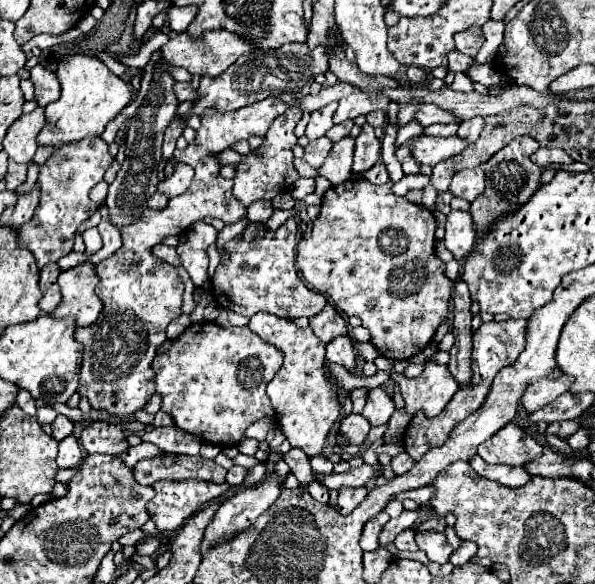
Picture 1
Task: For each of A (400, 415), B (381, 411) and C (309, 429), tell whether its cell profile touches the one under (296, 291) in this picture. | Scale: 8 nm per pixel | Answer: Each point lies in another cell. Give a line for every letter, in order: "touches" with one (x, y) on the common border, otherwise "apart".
A: apart
B: apart
C: touches (271, 313)

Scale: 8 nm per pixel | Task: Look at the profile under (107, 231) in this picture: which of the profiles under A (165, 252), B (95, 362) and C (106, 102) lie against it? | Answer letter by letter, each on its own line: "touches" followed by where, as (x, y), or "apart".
A: apart
B: touches (115, 251)
C: apart

